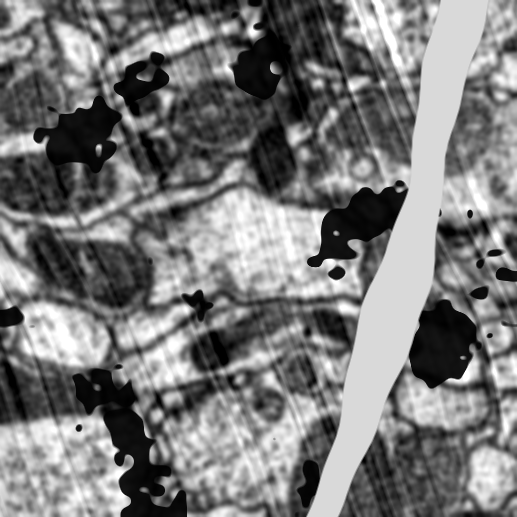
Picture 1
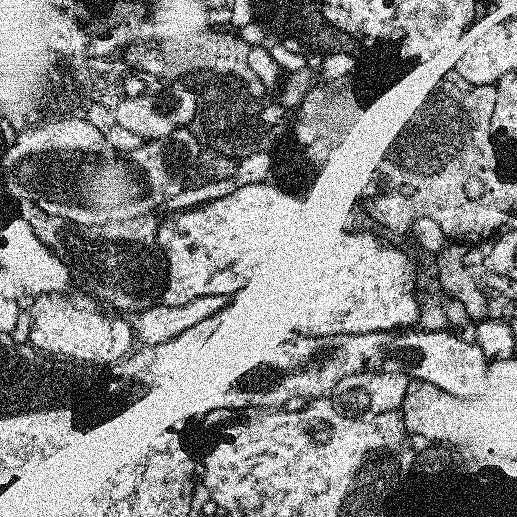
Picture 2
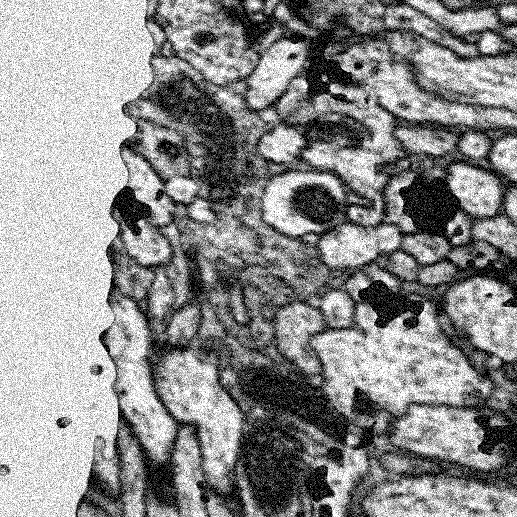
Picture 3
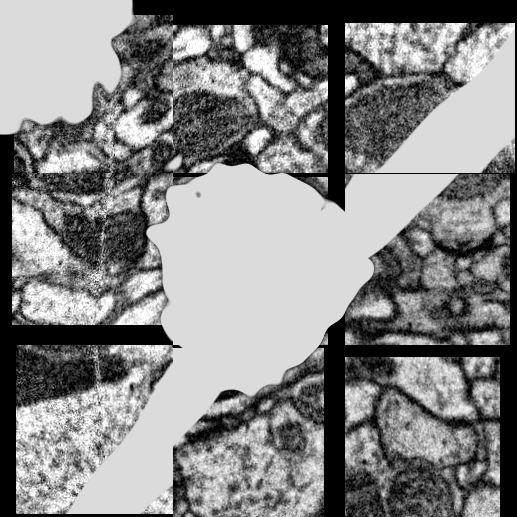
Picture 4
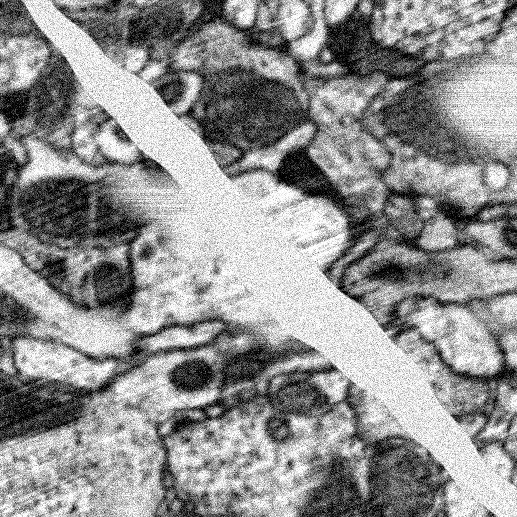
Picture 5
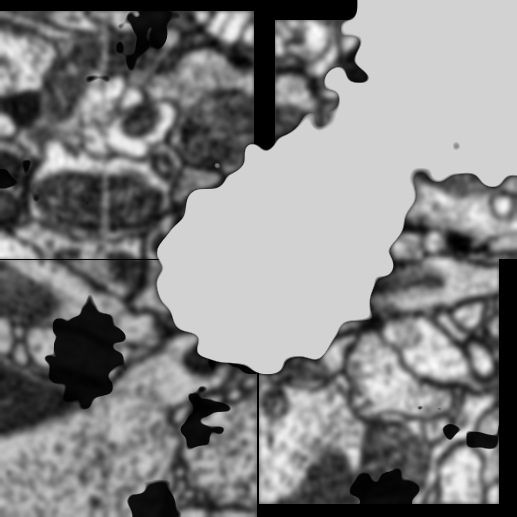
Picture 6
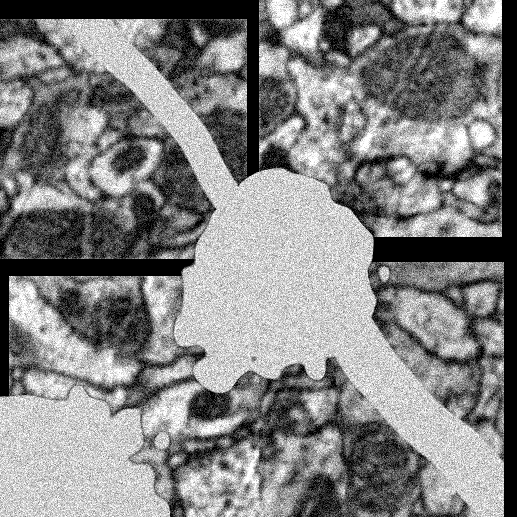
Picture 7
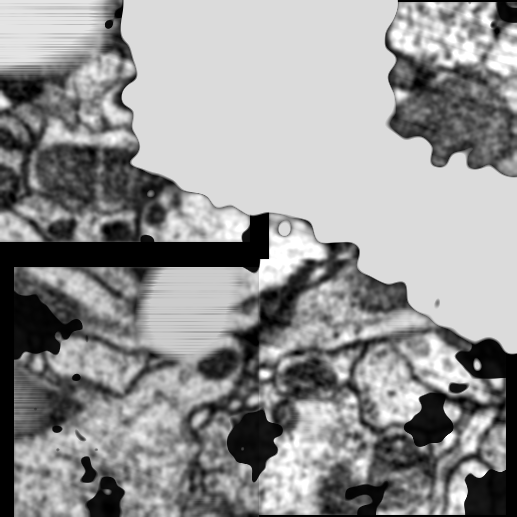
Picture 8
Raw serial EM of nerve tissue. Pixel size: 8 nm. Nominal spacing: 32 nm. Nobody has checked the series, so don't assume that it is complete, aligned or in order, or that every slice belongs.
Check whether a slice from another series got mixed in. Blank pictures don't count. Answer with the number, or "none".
3

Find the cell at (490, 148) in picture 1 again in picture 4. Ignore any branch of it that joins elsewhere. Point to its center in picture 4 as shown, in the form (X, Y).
(397, 136)

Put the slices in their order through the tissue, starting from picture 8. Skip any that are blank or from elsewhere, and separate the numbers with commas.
8, 6, 5, 7, 4, 2, 1

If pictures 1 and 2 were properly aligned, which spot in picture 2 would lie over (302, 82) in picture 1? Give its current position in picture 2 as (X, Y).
(283, 65)

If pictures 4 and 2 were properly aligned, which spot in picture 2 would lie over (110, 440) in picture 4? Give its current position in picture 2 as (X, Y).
(148, 480)

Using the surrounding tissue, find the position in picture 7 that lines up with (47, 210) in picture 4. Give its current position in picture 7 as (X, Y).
(41, 283)

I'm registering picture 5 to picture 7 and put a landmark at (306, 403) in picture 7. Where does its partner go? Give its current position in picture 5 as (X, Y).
(318, 383)

